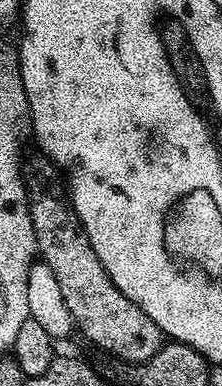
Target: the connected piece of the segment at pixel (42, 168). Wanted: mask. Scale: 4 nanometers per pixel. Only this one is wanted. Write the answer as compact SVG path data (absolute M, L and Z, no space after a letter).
M46 156L38 157L31 158L28 162L26 159L23 166L23 181L27 183L27 203L33 220L37 254L41 261L49 264L49 268L53 268L53 276L57 276L61 296L65 296L65 304L73 316L78 331L82 331L89 341L96 342L101 349L116 354L114 357L118 361L138 364L149 360L163 347L165 341L163 330L157 328L157 324L153 324L153 320L149 320L149 316L145 316L145 312L141 312L141 308L133 304L133 300L129 300L129 296L125 296L125 292L121 292L117 284L113 284L109 272L105 272L101 260L97 260L93 244L89 244L89 236L77 216L75 205L71 203L69 190L61 177L59 167Z

